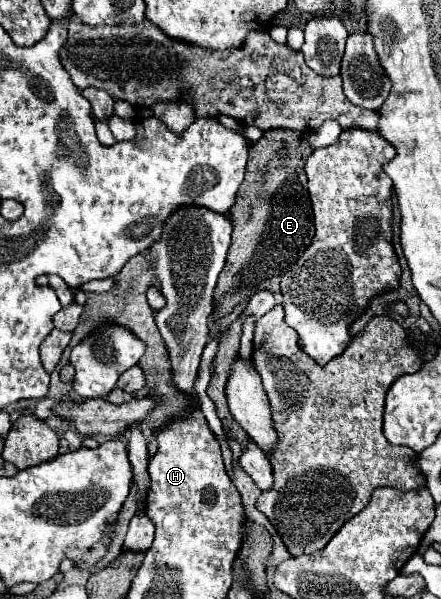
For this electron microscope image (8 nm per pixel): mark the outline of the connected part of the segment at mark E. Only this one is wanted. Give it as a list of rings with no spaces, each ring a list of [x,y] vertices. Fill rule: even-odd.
[[[294,130],[264,132],[264,136],[250,146],[246,178],[238,190],[234,206],[228,212],[234,224],[232,246],[214,290],[214,312],[210,314],[212,322],[228,316],[256,292],[268,290],[278,294],[282,274],[288,272],[288,268],[310,246],[314,238],[314,216],[304,174],[304,164],[310,154],[312,148],[308,148],[306,134]],[[282,146],[286,146],[288,154],[280,164],[276,156]]]

